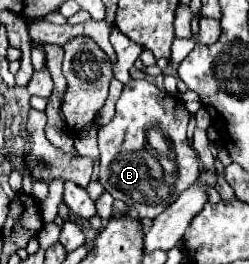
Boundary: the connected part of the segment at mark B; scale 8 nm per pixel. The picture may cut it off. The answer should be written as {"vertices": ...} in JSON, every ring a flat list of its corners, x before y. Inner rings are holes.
{"vertices":[[129,80,119,96,115,118,99,128,99,182,113,198,123,200,131,210,135,208,141,218,159,216,199,174,197,152,187,140,191,114,185,110,185,118,181,118,177,114,181,108,179,100,161,92,153,82],[151,126,161,128,167,140,167,154,157,152,149,144,147,130]]}

